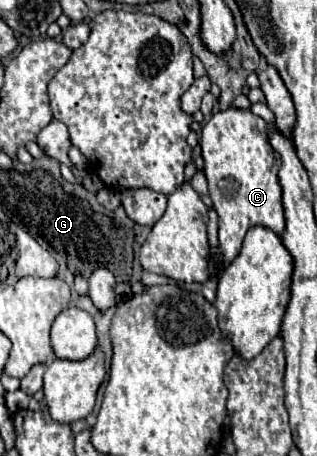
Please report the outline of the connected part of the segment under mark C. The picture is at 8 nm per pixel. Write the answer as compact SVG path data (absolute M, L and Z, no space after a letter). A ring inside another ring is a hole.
M227 107L225 111L215 113L201 131L201 151L205 161L203 173L207 177L213 207L219 215L219 247L223 267L239 255L245 231L249 227L265 225L277 233L285 229L281 185L277 179L281 157L269 145L273 131L273 123L267 123L259 115L251 113L251 109L237 107Z

